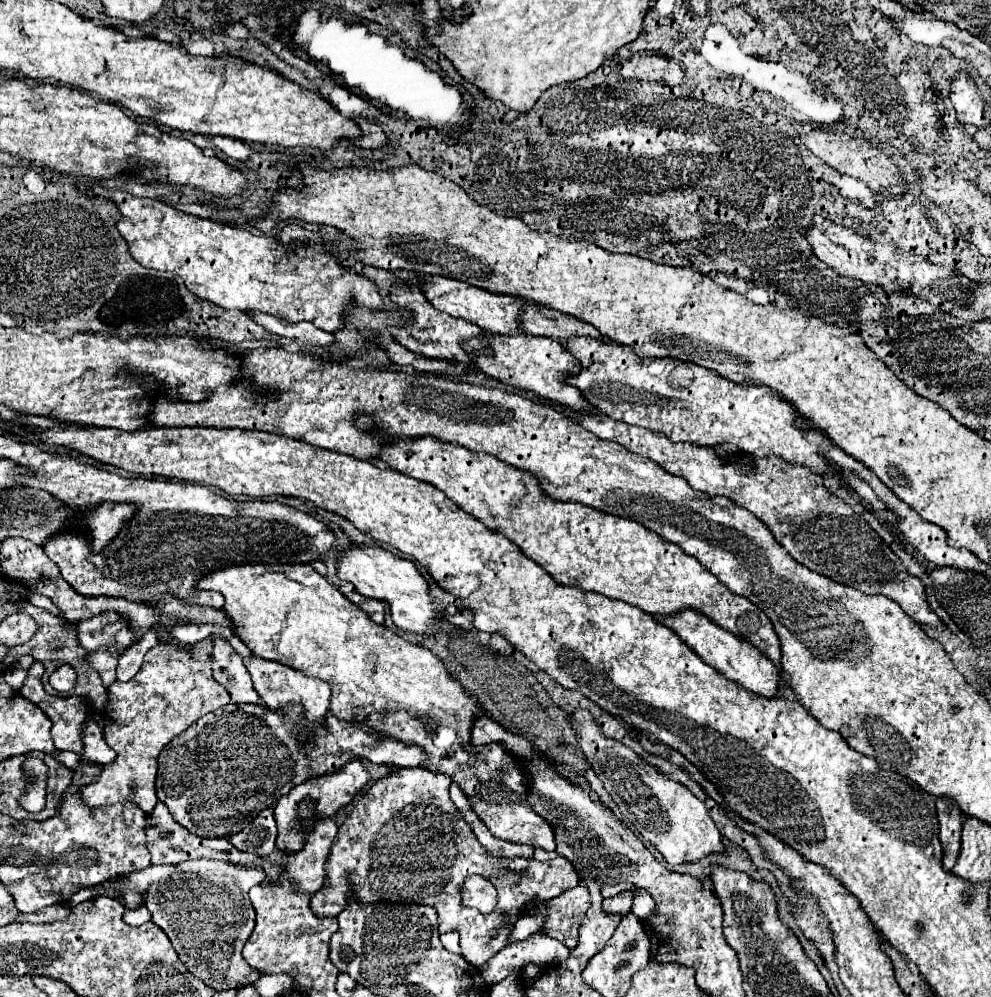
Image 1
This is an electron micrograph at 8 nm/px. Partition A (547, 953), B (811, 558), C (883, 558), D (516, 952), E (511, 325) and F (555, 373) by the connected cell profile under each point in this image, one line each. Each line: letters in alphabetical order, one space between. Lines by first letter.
A D
B C
E
F

